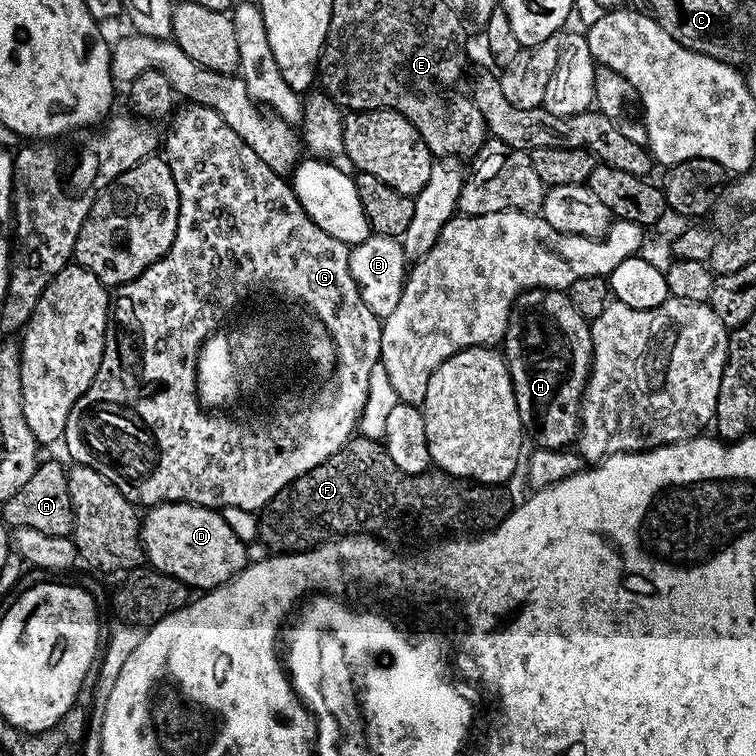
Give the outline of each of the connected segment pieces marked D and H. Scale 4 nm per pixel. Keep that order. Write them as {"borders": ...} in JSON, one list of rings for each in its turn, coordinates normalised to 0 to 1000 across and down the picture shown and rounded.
{"borders":[[[[209,667],[192,677],[196,679],[188,683],[185,714],[190,718],[194,745],[205,755],[235,765],[250,779],[279,780],[310,766],[328,750],[327,722],[287,673],[261,667]]],[[[700,381],[688,388],[688,393],[683,396],[683,403],[677,407],[677,414],[672,422],[672,435],[664,451],[664,464],[667,478],[672,480],[672,488],[675,489],[675,500],[677,501],[680,521],[685,532],[688,557],[693,560],[702,586],[710,593],[750,594],[755,589],[751,586],[755,582],[758,586],[767,574],[767,528],[772,525],[772,512],[778,504],[778,488],[783,484],[783,437],[779,425],[774,423],[770,415],[765,415],[765,410],[759,410],[750,385],[737,384],[734,381]]]]}

